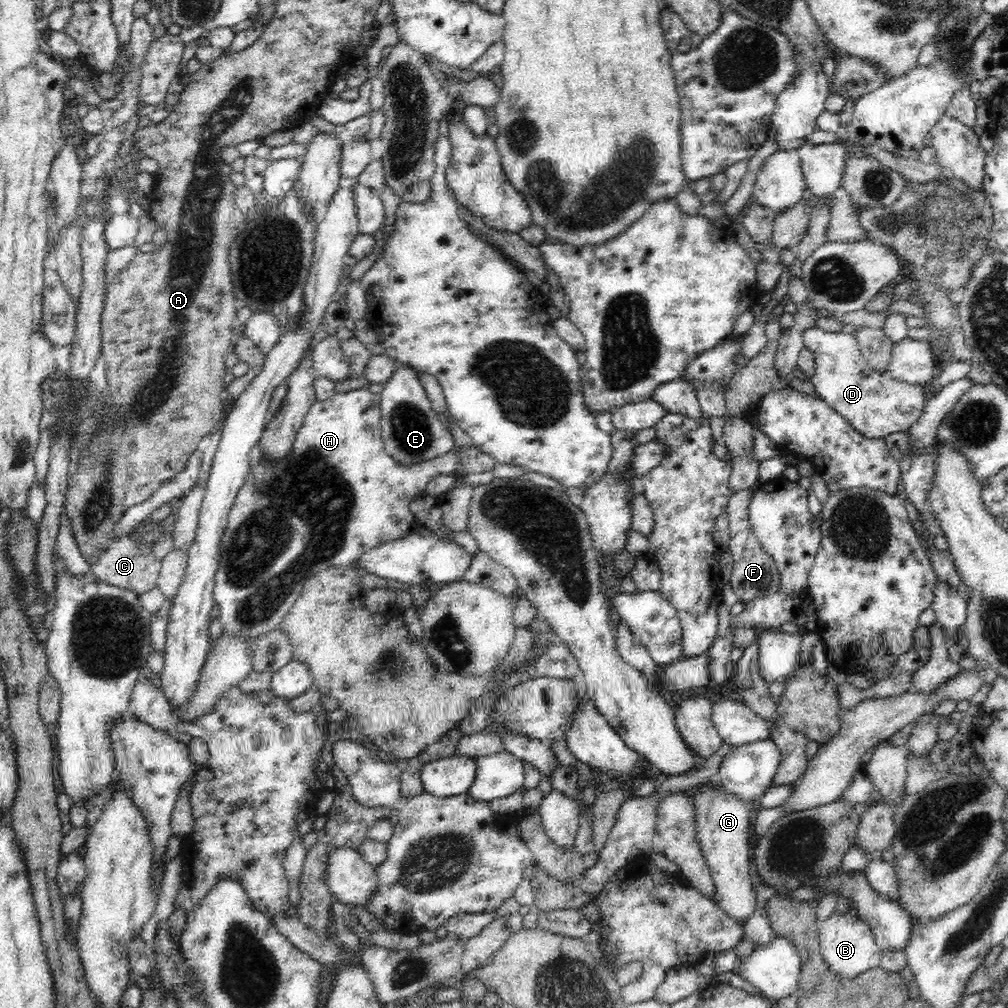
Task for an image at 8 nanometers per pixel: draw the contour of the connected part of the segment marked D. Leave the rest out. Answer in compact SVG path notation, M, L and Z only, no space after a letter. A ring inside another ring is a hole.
M812 327L803 332L803 341L805 347L814 353L815 371L808 380L812 382L817 396L866 438L884 439L894 432L908 431L912 428L912 424L916 424L920 414L924 412L924 407L929 399L926 396L927 391L921 385L908 385L895 380L888 369L875 371L860 351L853 333L826 332L821 328Z

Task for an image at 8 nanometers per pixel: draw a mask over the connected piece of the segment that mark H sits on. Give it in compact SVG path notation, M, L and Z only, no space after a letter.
M361 389L361 390L352 390L352 391L351 391L351 392L342 392L342 394L337 394L337 393L336 393L336 394L335 394L335 395L334 395L334 396L333 396L333 397L331 397L331 398L329 398L329 399L326 399L326 400L323 400L323 401L318 401L318 400L317 400L317 401L316 401L316 402L314 402L314 404L312 404L312 406L310 406L310 408L309 408L309 409L308 409L308 412L306 412L306 416L304 416L304 422L302 422L302 428L300 428L300 430L298 430L298 434L296 434L296 440L294 440L294 446L292 446L292 452L290 452L290 454L288 454L288 456L284 456L284 458L282 458L282 460L276 460L276 462L274 462L274 464L269 464L269 462L265 462L265 460L263 460L263 458L261 458L261 454L260 454L260 449L259 449L259 446L258 446L258 445L257 445L257 444L256 444L256 446L254 446L254 448L252 448L252 452L250 452L250 455L252 455L252 458L250 458L250 472L248 472L248 476L246 476L246 482L244 482L244 486L242 486L242 488L240 488L240 490L238 490L238 494L236 494L236 500L234 500L234 506L232 506L232 508L230 508L230 510L228 510L228 524L226 524L226 530L224 530L224 536L222 536L222 546L220 546L220 547L222 547L222 554L220 554L220 564L218 564L218 570L216 570L216 574L215 574L215 576L214 576L214 578L215 578L215 587L214 587L214 601L215 601L215 604L216 604L216 605L218 605L218 606L220 606L220 615L219 615L219 616L218 616L218 620L219 620L219 621L220 621L220 623L222 623L222 627L223 627L223 633L224 633L224 634L228 634L228 635L229 635L229 636L243 636L243 637L248 637L248 639L250 639L250 640L252 640L252 639L256 639L256 638L258 638L258 637L261 637L261 636L262 636L262 635L264 635L264 634L267 634L267 633L268 633L268 632L271 632L271 631L272 631L272 630L277 630L277 629L278 629L278 628L279 628L279 625L280 625L280 624L281 624L281 623L282 623L282 620L283 620L283 619L284 619L284 616L286 616L286 614L288 614L288 612L289 612L289 611L290 611L290 610L291 610L291 606L292 606L292 605L294 605L294 604L295 604L295 603L296 603L296 600L297 600L297 599L298 599L298 596L300 596L300 594L301 594L301 591L302 591L302 590L303 590L303 587L304 587L304 584L305 584L305 583L306 583L306 582L307 582L307 581L308 581L308 579L309 579L309 578L310 578L310 577L311 577L311 576L314 576L314 575L315 575L315 574L316 574L316 573L319 573L319 572L322 572L322 571L323 571L323 570L326 570L326 569L327 569L327 568L330 568L330 567L336 567L336 568L340 568L340 567L352 567L352 564L354 564L354 560L356 560L356 558L358 558L358 556L360 556L360 554L364 554L364 552L366 552L366 550L370 550L370 549L372 549L372 548L376 548L376 547L377 547L377 546L380 546L380 545L383 545L383 544L384 544L384 543L385 543L385 542L388 542L388 541L392 541L392 540L396 540L396 539L399 539L399 538L406 538L406 537L407 537L407 536L408 536L408 535L409 535L409 534L412 534L412 533L420 533L420 534L421 534L421 535L424 535L424 534L427 534L427 533L434 533L434 535L437 535L437 534L435 534L435 532L431 532L431 530L428 530L428 529L427 529L427 528L426 528L426 527L425 527L425 526L424 526L424 525L422 525L422 524L421 524L421 523L418 523L418 522L417 522L417 520L416 520L416 519L415 519L415 516L414 516L414 515L413 515L413 514L412 514L412 513L411 513L411 510L410 510L410 509L409 509L409 506L410 506L410 505L411 505L411 504L412 504L412 501L413 501L413 500L414 500L414 499L415 499L415 498L416 498L416 497L419 497L419 496L420 496L420 495L422 495L422 494L424 494L424 490L425 490L425 488L426 488L426 487L427 487L427 484L428 484L428 482L429 482L429 481L430 481L430 480L431 480L431 479L432 479L432 478L434 478L434 476L439 476L439 475L450 475L450 476L454 476L454 474L456 474L456 472L458 472L458 468L460 468L460 464L462 464L462 457L460 457L460 455L458 455L458 453L456 453L456 451L454 451L454 449L452 449L452 450L451 450L451 451L450 451L450 452L447 452L447 453L446 453L446 454L442 454L442 456L438 456L438 458L432 458L432 460L426 460L426 461L424 461L424 462L418 462L418 464L400 464L400 463L399 463L399 462L396 462L396 460L394 460L394 459L393 459L393 458L392 458L392 457L391 457L391 456L390 456L390 455L389 455L389 454L388 454L388 453L387 453L387 452L386 452L386 451L385 451L385 448L384 448L384 447L383 447L383 446L384 446L384 443L383 443L383 440L382 440L382 437L381 437L381 428L380 428L380 423L379 423L379 422L380 422L380 419L381 419L381 408L380 408L380 394L374 394L374 392L370 392L370 390L369 390L369 389L366 389L366 390L365 390L365 389Z

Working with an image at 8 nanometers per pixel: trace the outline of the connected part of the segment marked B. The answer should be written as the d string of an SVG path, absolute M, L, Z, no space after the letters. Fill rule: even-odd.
M854 909L844 913L834 911L827 919L820 921L818 936L824 961L836 977L848 980L865 970L880 967L884 950L876 942L872 927Z

